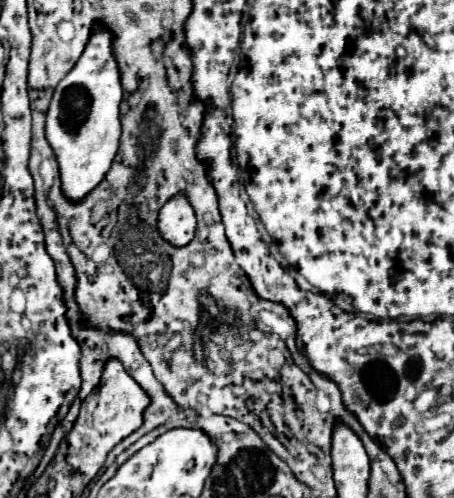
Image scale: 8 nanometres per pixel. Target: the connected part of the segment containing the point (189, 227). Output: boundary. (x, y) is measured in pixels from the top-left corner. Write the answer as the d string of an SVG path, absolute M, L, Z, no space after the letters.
M176 195L160 209L158 231L174 247L184 247L194 239L196 215L184 195Z

